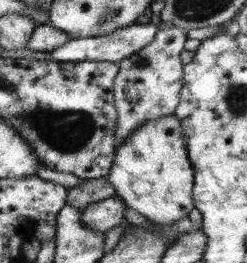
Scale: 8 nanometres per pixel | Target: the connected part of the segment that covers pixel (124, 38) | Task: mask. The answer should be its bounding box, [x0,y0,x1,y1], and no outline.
[47,22,157,63]

